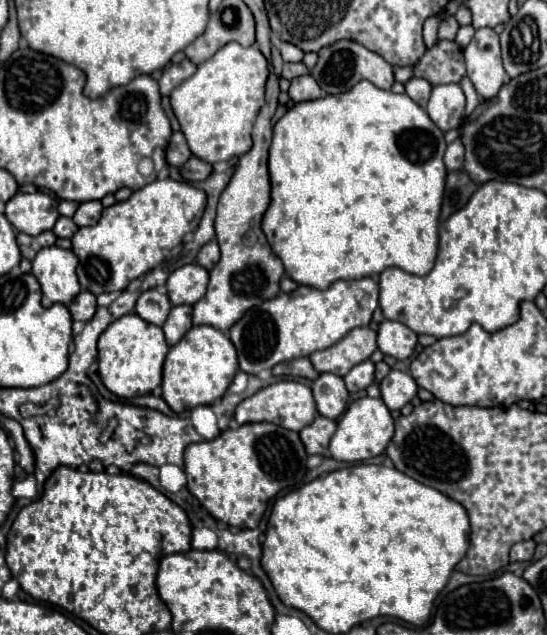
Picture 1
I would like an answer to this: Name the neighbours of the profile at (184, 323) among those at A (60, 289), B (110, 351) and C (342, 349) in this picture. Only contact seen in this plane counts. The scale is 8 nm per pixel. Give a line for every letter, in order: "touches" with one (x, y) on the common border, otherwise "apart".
A: apart
B: touches (165, 337)
C: apart

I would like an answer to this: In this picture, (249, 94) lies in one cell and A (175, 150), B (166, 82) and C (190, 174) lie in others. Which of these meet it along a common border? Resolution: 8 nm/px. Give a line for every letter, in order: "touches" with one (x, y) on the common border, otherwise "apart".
A: touches (186, 142)
B: touches (184, 80)
C: touches (203, 160)

